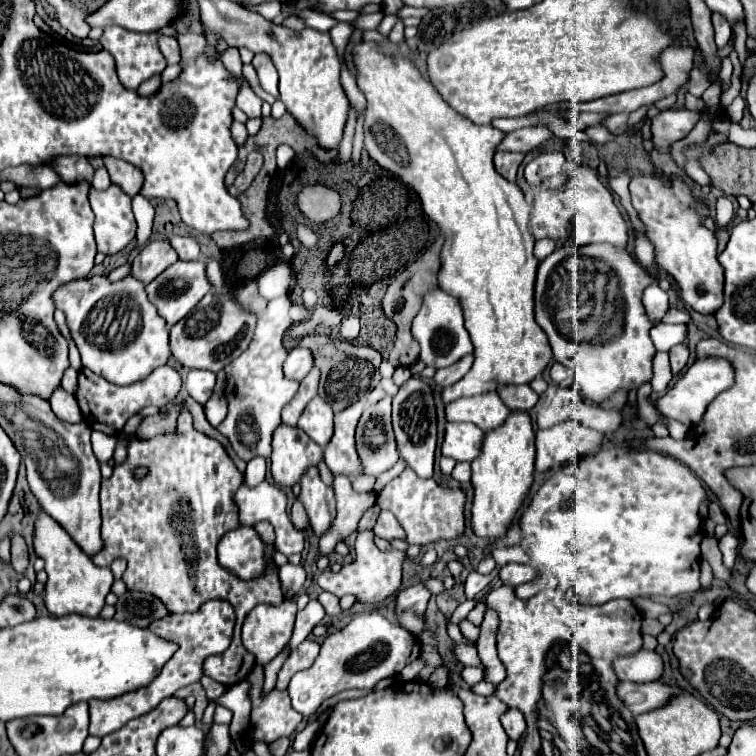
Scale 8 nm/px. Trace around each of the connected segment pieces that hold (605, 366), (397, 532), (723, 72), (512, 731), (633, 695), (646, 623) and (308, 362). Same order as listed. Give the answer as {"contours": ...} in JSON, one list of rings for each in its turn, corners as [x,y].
{"contours":[[[[562,241],[558,249],[538,265],[534,287],[536,323],[548,335],[554,361],[568,369],[568,375],[576,379],[582,395],[594,403],[610,397],[616,389],[638,389],[652,379],[652,357],[656,349],[648,335],[652,323],[642,303],[642,293],[652,281],[652,273],[642,267],[628,249],[616,249],[614,245],[594,249],[590,245],[574,247],[572,241]]],[[[380,511],[378,515],[378,521],[374,525],[374,533],[386,541],[392,541],[392,539],[406,539],[404,535],[404,529],[400,527],[400,523],[396,521],[396,517],[390,513],[390,511]]],[[[722,59],[722,69],[720,69],[720,81],[722,81],[722,91],[728,91],[730,87],[730,77],[732,77],[732,63],[730,59]]],[[[510,709],[506,715],[502,715],[502,725],[512,741],[520,741],[520,737],[524,735],[524,729],[526,729],[524,715],[516,709]]],[[[618,681],[616,691],[620,701],[632,711],[632,715],[640,715],[652,711],[668,701],[676,693],[674,687],[668,687],[660,681],[652,683],[632,683],[632,681]]],[[[645,618],[642,621],[641,632],[643,634],[649,634],[657,637],[661,632],[663,632],[665,627],[657,619]]],[[[294,347],[292,351],[288,351],[288,359],[284,361],[284,377],[300,381],[302,377],[308,375],[310,369],[312,369],[312,355],[308,349]]]]}

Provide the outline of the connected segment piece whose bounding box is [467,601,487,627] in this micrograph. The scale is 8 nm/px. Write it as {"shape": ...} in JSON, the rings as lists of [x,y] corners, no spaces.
{"shape":[[[479,601],[476,607],[467,616],[470,623],[474,623],[476,627],[480,627],[484,619],[486,607],[487,607],[486,602]]]}

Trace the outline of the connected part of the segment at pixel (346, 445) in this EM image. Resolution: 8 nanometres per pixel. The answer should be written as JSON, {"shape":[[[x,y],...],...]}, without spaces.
{"shape":[[[370,392],[360,395],[354,405],[350,405],[334,417],[334,437],[324,449],[324,461],[334,475],[346,475],[350,479],[356,479],[364,473],[360,457],[356,453],[354,438],[356,426],[366,407],[366,401],[369,401]]]}

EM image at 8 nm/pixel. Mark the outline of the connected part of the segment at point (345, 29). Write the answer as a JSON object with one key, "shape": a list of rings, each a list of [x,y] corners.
{"shape":[[[340,22],[336,27],[330,29],[330,37],[332,37],[334,47],[336,47],[338,51],[344,51],[344,47],[346,47],[348,37],[350,37],[352,31],[354,31],[354,27],[350,22]]]}

